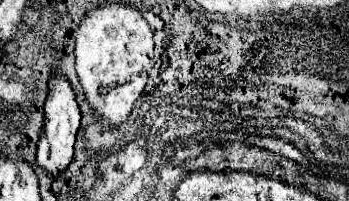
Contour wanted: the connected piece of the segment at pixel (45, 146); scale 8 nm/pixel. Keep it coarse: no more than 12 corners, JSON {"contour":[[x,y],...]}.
{"contour":[[49,81],[37,165],[59,177],[73,161],[79,107],[69,81]]}

